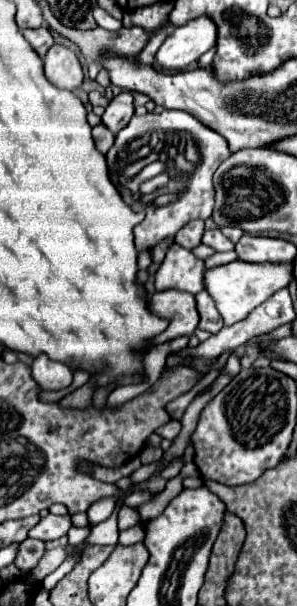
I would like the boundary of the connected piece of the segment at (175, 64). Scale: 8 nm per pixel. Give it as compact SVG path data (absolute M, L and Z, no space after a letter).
M198 16L184 26L176 26L156 54L156 64L162 70L184 70L204 52L216 46L216 24L208 16Z

